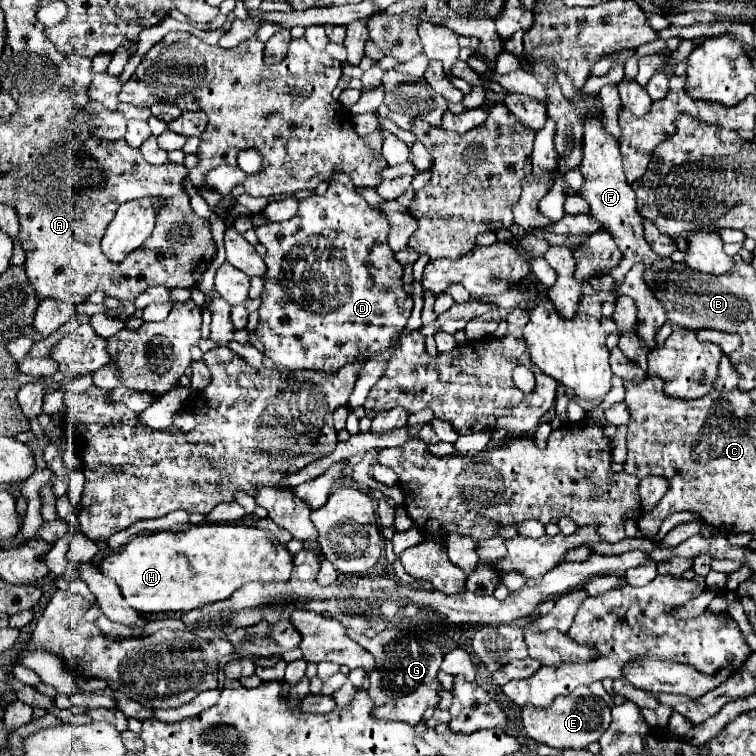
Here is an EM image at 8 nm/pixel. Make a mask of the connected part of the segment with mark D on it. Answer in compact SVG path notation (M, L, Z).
M342 171L332 175L326 195L302 199L300 209L292 219L258 229L258 239L266 247L264 263L268 273L264 277L256 337L264 343L264 353L276 367L332 373L346 363L356 361L360 355L368 359L370 355L384 351L392 337L404 329L412 313L412 295L404 291L402 265L394 259L388 245L388 233L388 221L378 209L366 203L352 179Z

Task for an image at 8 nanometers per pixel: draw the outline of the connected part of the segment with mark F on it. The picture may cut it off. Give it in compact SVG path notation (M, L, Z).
M582 117L582 121L584 121L584 141L582 141L584 161L580 165L580 171L586 177L586 185L582 187L580 195L588 201L588 205L592 209L592 215L596 219L600 219L600 223L604 223L604 229L612 231L612 237L616 239L616 243L620 247L620 253L624 253L624 259L620 261L620 267L616 267L616 271L610 271L610 277L614 281L624 279L624 275L632 269L634 263L644 263L646 271L650 271L650 267L656 261L652 255L656 255L656 253L650 249L650 245L644 239L644 231L642 231L644 217L638 213L636 193L624 177L622 155L620 155L618 143L614 141L614 137L606 135L602 131L602 117L598 117L598 119Z

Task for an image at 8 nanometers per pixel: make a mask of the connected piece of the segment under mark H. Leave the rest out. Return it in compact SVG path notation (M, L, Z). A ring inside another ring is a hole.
M204 523L178 533L136 535L122 551L104 557L100 571L118 583L124 599L136 611L190 611L228 599L250 581L288 581L292 555L264 529L234 523Z

